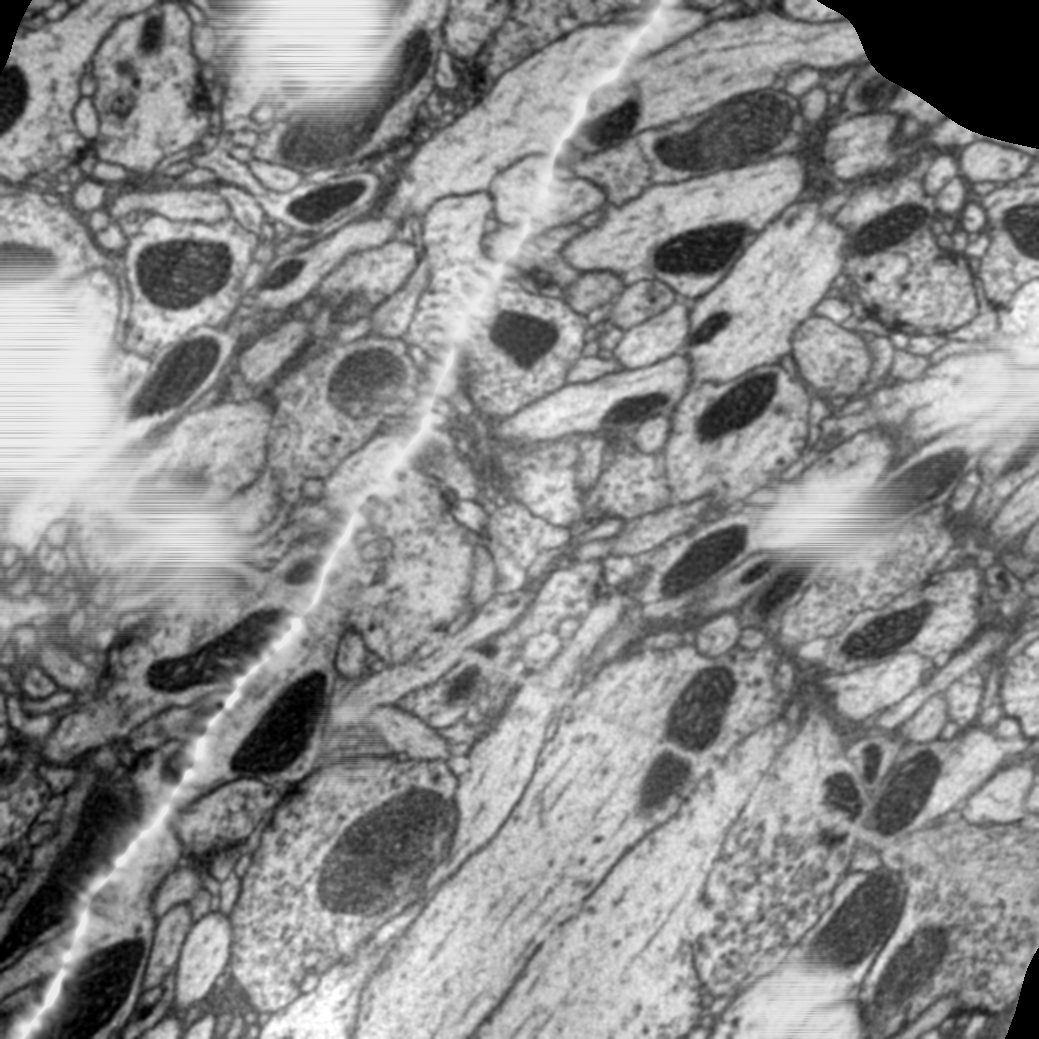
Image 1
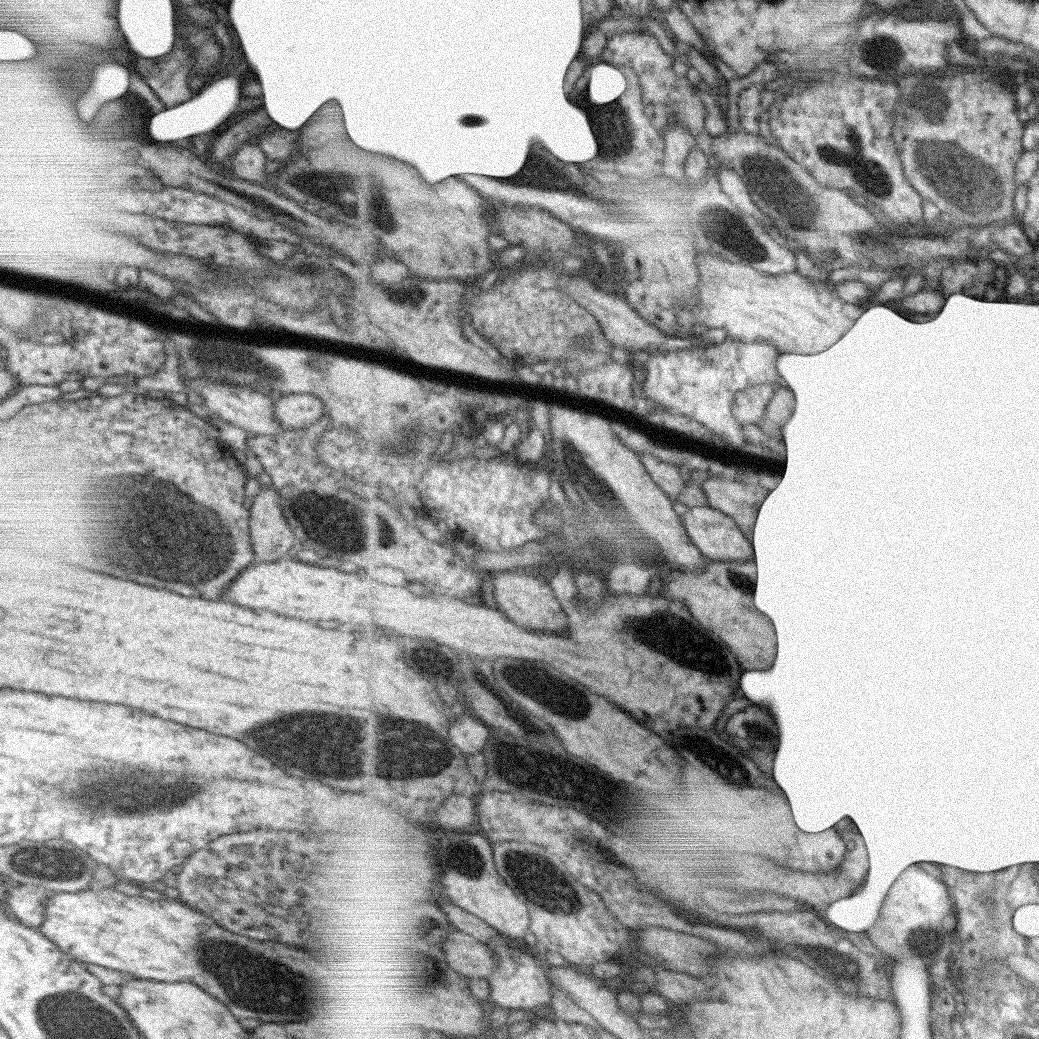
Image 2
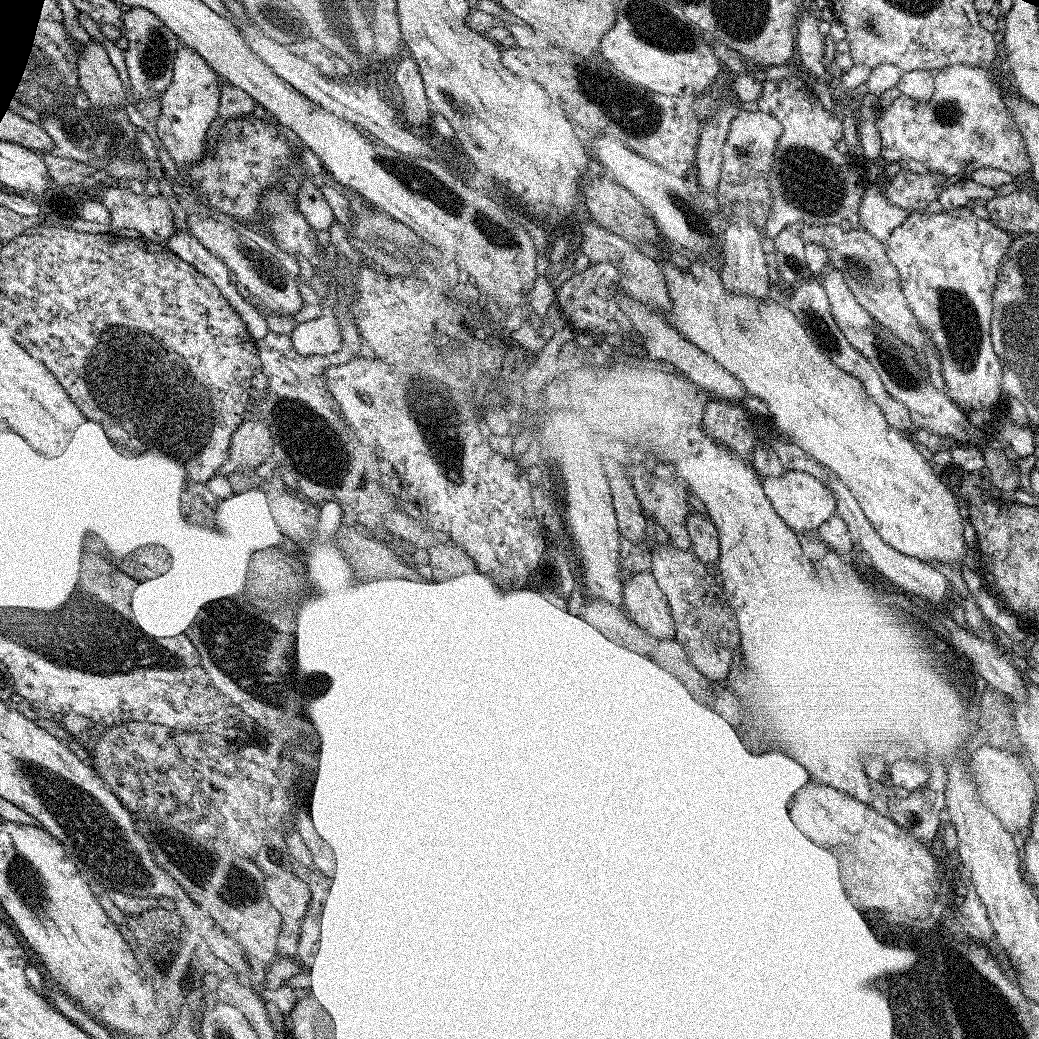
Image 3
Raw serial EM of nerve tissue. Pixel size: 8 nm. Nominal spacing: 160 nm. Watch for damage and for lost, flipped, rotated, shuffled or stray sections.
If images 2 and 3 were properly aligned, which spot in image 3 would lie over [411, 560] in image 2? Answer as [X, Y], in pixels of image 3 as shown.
[381, 514]

